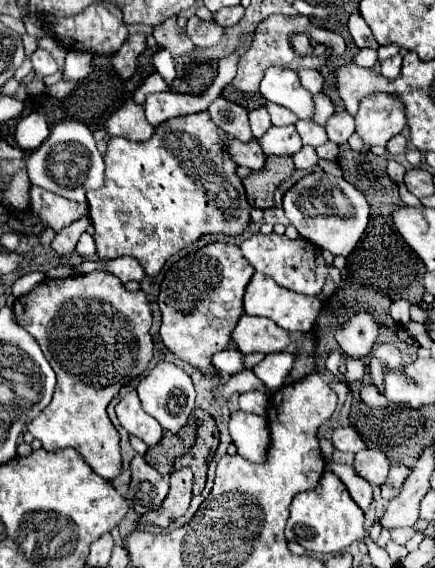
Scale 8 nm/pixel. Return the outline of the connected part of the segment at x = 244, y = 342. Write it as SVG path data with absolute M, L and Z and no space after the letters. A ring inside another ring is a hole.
M243 315L233 329L233 341L243 353L277 353L285 351L291 345L291 333L279 329L267 317L249 317Z

